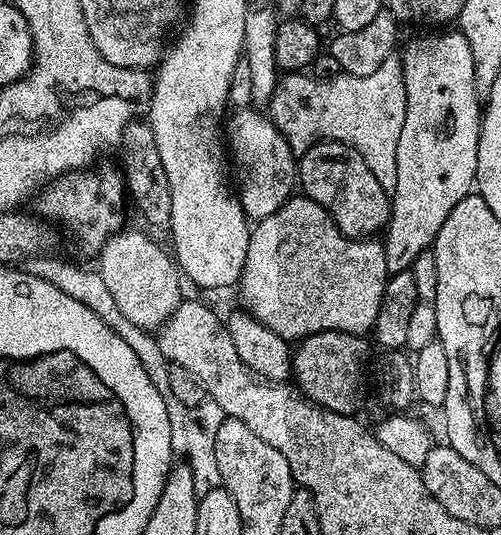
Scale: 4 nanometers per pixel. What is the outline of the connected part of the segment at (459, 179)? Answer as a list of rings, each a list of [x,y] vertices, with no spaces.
[[[459,29],[424,33],[428,34],[410,39],[404,46],[404,54],[399,55],[408,107],[402,136],[398,136],[398,184],[394,184],[390,192],[392,214],[382,234],[389,274],[411,270],[422,252],[433,249],[438,232],[442,232],[442,224],[446,224],[446,216],[454,212],[454,204],[473,193],[476,185],[482,94],[476,81],[474,52],[470,52],[470,44]]]

